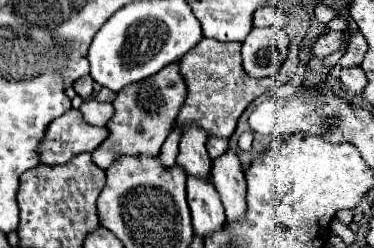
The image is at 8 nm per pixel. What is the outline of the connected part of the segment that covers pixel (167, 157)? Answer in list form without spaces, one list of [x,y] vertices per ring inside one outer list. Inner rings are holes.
[[[202,38],[198,46],[194,46],[184,58],[180,60],[180,74],[186,82],[188,96],[184,100],[184,106],[176,118],[174,130],[168,134],[166,142],[162,144],[162,150],[158,154],[158,160],[164,168],[172,168],[176,164],[178,156],[178,142],[184,134],[184,126],[196,124],[208,132],[208,136],[216,138],[230,138],[236,130],[236,122],[246,110],[246,106],[272,88],[270,78],[252,78],[250,74],[244,74],[242,58],[240,58],[240,42],[218,42],[212,38]]]

